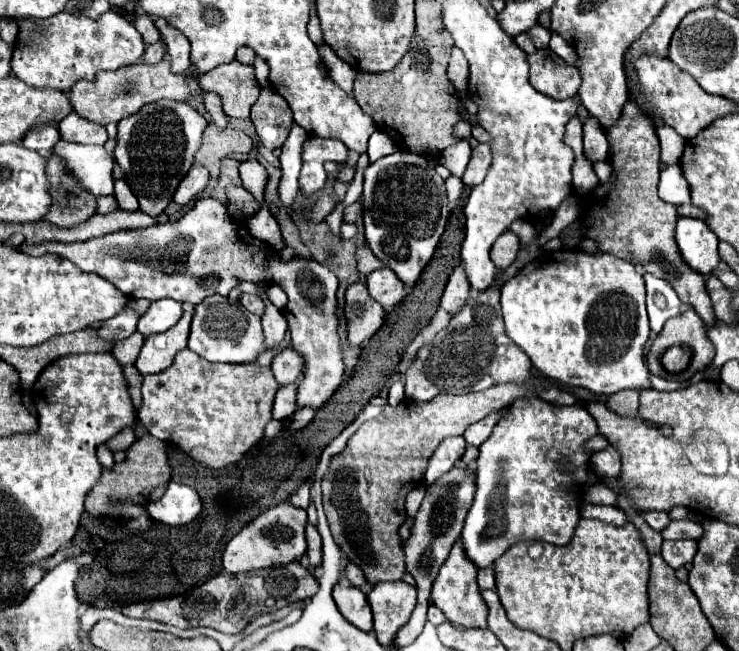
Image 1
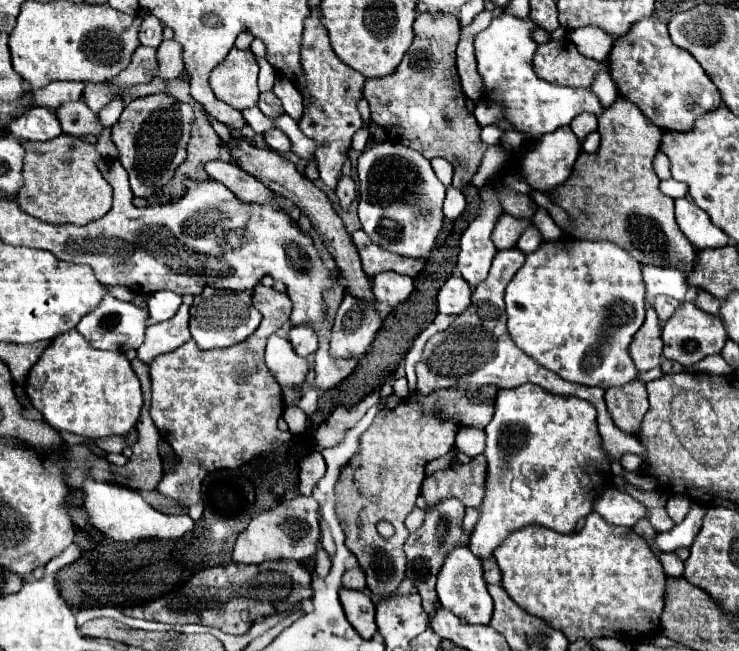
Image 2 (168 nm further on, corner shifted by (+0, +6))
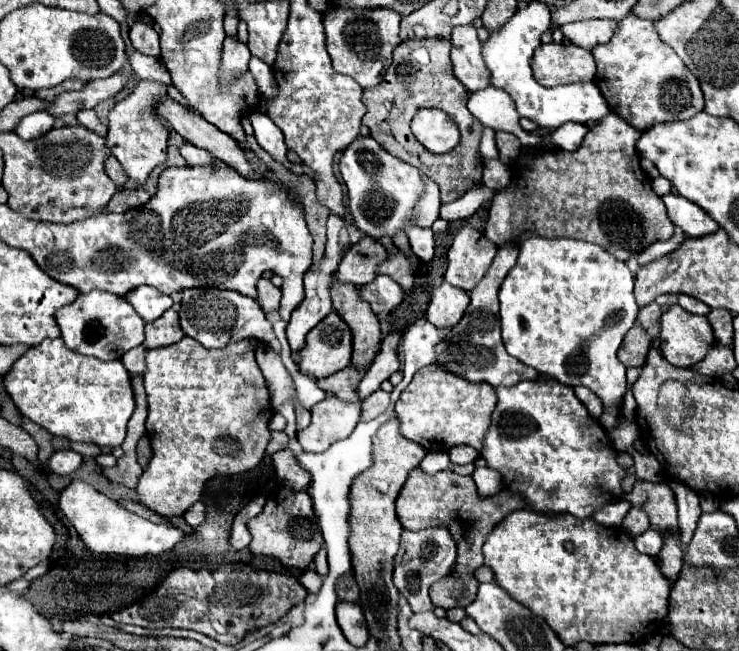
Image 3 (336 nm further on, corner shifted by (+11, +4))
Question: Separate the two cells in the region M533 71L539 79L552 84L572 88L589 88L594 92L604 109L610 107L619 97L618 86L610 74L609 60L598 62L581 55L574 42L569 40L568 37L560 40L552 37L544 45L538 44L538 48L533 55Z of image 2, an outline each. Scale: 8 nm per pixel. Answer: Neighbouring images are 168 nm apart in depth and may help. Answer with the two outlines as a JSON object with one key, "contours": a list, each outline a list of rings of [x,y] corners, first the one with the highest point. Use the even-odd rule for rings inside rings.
{"contours":[[[[552,37],[544,45],[538,44],[538,48],[536,48],[533,55],[533,71],[537,77],[556,85],[572,88],[589,88],[591,83],[594,82],[599,69],[599,62],[581,55],[574,42],[569,40],[568,37],[560,40]]],[[[603,60],[599,64],[600,69],[589,89],[594,92],[602,107],[607,109],[619,97],[618,86],[610,74],[609,60]]]]}

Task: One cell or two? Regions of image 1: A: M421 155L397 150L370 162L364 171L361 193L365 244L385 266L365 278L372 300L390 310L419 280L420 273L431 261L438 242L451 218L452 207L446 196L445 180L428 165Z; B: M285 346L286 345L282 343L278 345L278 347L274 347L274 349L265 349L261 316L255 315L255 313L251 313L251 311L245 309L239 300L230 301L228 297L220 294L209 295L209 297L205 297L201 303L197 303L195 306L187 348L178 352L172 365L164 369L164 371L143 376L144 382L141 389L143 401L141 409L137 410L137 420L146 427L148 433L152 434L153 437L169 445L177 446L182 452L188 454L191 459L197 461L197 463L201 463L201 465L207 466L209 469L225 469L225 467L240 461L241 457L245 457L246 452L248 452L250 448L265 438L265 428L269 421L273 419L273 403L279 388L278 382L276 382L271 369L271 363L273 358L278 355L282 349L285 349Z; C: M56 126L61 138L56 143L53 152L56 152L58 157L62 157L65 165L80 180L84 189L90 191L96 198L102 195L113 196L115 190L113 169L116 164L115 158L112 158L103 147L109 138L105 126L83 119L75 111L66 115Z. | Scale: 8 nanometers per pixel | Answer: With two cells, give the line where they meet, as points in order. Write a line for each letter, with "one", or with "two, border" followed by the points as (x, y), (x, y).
A: two, border (384, 266), (390, 268), (408, 290)
B: two, border (187, 348), (190, 348), (205, 359), (215, 362), (250, 362), (265, 350)
C: two, border (60, 138), (72, 142), (100, 144), (102, 146)

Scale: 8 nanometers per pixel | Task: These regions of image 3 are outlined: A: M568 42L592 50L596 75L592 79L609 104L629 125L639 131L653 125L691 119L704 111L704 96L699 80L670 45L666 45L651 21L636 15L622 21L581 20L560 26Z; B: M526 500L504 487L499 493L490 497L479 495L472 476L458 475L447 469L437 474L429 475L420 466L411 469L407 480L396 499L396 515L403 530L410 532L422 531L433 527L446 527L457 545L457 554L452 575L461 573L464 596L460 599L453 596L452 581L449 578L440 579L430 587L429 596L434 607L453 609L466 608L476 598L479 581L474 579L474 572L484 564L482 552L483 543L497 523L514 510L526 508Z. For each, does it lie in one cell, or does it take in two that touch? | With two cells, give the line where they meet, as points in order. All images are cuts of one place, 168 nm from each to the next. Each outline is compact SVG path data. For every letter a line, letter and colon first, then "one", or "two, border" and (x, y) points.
A: two, border (618, 22), (612, 37), (606, 42), (598, 44), (592, 50)
B: one

